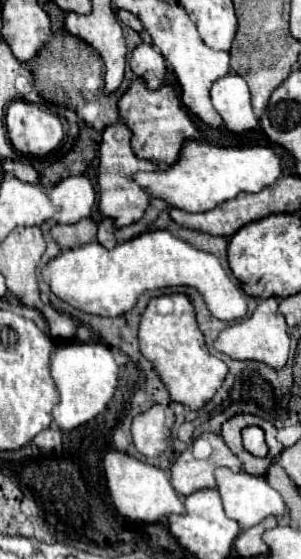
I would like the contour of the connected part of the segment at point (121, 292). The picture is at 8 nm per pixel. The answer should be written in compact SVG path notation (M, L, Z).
M160 229L142 233L126 243L116 245L114 249L104 249L100 243L88 243L88 245L82 245L76 249L64 249L58 257L54 257L44 267L42 279L50 285L52 293L56 297L60 297L62 301L66 301L68 305L76 307L82 313L92 313L92 315L100 315L100 317L120 317L120 315L134 309L138 297L144 291L166 289L166 287L192 287L192 289L196 289L204 297L204 303L208 305L208 311L212 313L212 317L216 317L220 321L242 319L242 317L246 317L246 309L248 309L240 287L236 287L230 281L230 277L222 269L218 257L214 257L212 253L204 253L182 239L176 239L170 231L160 231Z

